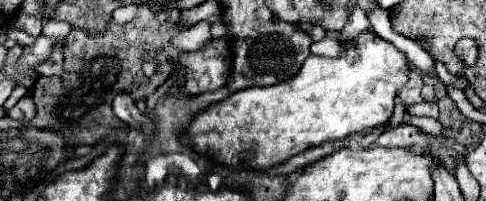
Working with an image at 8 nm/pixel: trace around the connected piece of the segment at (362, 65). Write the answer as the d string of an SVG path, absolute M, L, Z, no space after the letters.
M371 29L359 33L355 41L345 41L345 47L339 57L307 57L301 69L287 81L271 85L271 87L249 87L235 91L225 101L211 105L207 111L199 113L185 137L185 143L199 153L208 153L221 164L230 166L233 155L237 151L249 151L245 155L247 163L253 167L275 167L285 163L287 159L313 149L327 141L345 139L351 133L359 133L371 127L385 125L395 107L395 99L399 91L409 81L409 61L403 51L399 51L393 43L381 39Z

